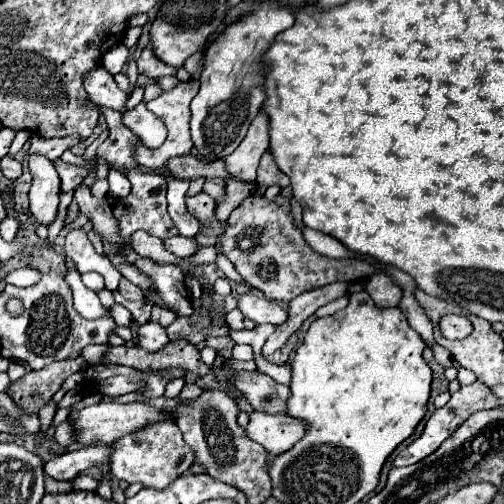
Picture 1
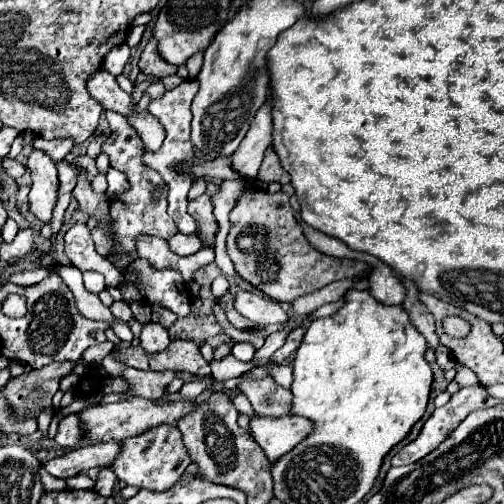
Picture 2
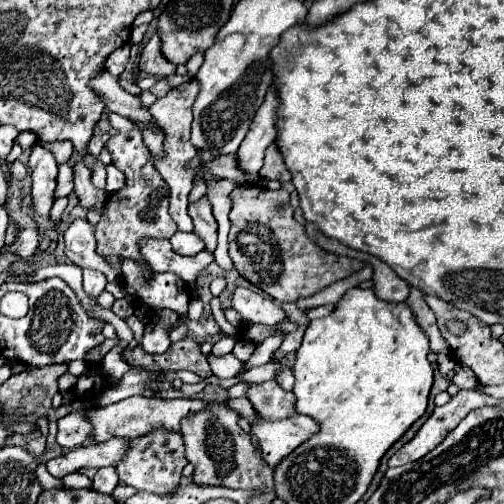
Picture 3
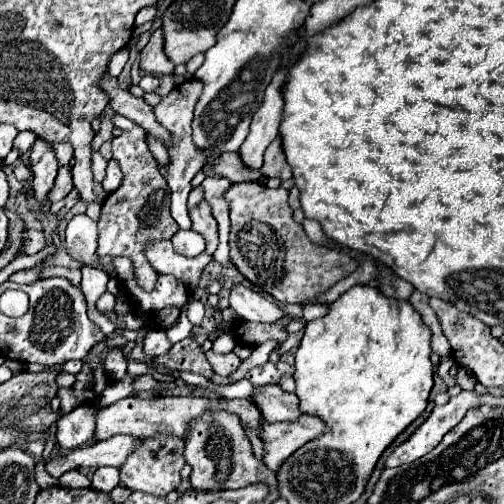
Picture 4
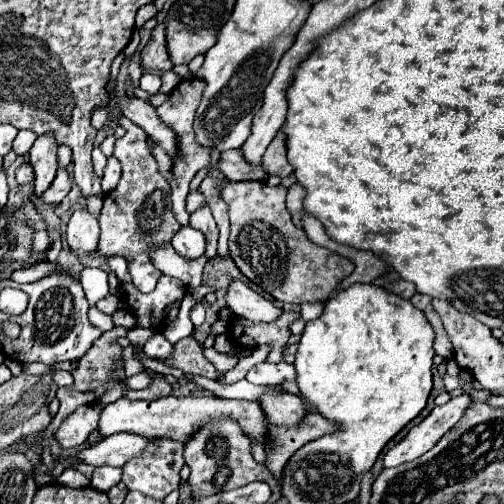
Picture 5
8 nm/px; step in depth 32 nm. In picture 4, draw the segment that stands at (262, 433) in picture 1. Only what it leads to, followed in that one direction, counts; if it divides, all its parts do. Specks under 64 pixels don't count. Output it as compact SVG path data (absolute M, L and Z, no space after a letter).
M302 414L296 422L290 424L264 422L258 434L264 444L264 464L272 472L278 472L280 464L284 464L290 454L294 454L300 446L304 446L308 440L318 438L326 430L328 426L324 424L324 420L310 414Z

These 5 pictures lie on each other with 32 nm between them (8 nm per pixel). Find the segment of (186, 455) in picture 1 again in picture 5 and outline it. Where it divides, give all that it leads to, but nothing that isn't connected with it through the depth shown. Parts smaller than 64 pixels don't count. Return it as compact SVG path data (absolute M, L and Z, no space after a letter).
M166 438L152 440L152 444L146 448L146 452L142 456L130 460L122 468L122 482L126 484L128 490L138 490L146 496L152 496L154 500L164 500L180 484L180 468L184 466L182 450L184 450L184 444L180 444L180 442L166 440Z

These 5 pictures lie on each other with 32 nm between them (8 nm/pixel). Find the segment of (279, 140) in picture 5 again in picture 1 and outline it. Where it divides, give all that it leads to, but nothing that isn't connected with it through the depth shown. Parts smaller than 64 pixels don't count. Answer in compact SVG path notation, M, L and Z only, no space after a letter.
M270 150L260 160L260 168L258 168L258 178L256 180L258 180L258 184L264 184L264 186L278 184L280 188L284 188L284 186L290 184L288 176L280 172L280 168L278 168L278 164L276 164L276 160L274 160L274 156L272 156Z

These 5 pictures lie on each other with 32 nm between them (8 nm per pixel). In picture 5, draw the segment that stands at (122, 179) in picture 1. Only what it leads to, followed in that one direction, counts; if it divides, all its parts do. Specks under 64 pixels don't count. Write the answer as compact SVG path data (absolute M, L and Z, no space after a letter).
M110 156L108 164L104 168L104 176L102 176L102 190L104 192L114 190L116 184L118 184L118 180L120 180L120 162L114 156Z

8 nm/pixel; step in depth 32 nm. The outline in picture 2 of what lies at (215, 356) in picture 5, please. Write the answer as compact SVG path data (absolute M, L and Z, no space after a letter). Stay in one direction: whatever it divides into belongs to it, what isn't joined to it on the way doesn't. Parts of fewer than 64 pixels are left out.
M228 354L220 361L213 359L210 362L210 367L213 378L223 382L248 372L252 368L252 362L239 361L232 354Z

